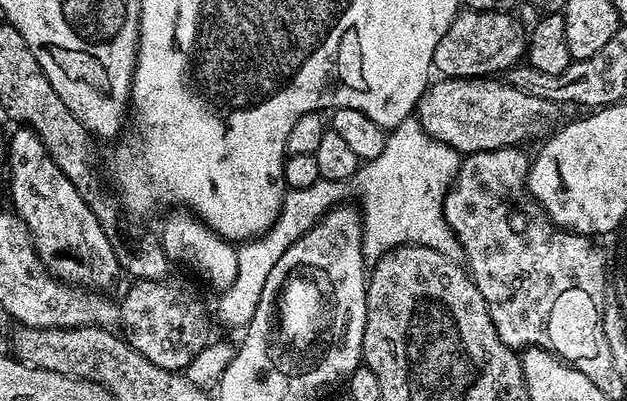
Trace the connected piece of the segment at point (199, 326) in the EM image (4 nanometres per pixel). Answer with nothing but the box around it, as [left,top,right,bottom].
[120,280,210,372]

